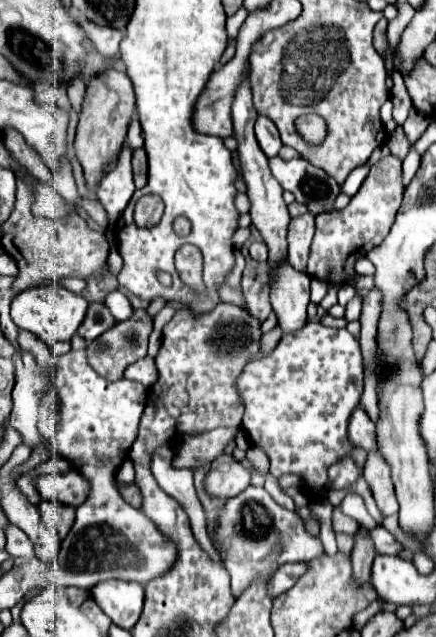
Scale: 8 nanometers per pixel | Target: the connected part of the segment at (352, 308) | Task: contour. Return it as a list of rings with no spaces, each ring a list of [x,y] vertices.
[[[357,295],[357,297],[353,297],[347,305],[345,305],[345,319],[347,321],[353,321],[353,319],[357,319],[359,317],[359,313],[361,313],[361,297]]]

